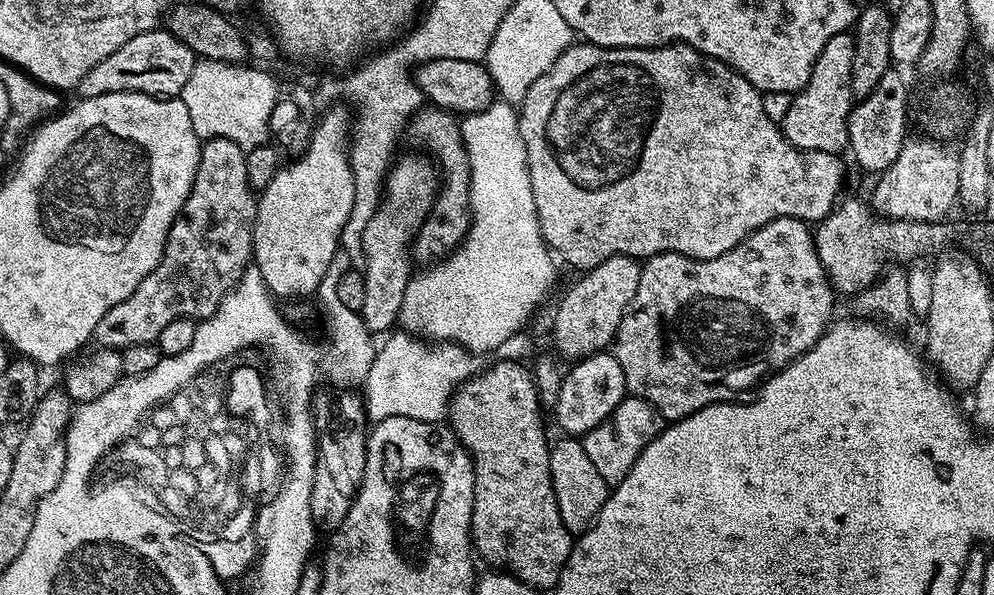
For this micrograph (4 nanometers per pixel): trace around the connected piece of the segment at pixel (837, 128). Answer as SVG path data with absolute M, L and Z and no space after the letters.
M851 31L834 34L814 62L810 82L795 93L790 110L782 121L785 138L805 152L843 153L848 148L848 116L854 107L850 70L854 66L854 35Z

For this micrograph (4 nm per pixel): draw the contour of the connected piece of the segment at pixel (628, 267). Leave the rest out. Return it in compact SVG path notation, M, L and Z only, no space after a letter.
M611 256L606 262L587 269L581 280L569 286L560 305L554 308L554 326L550 335L551 342L556 343L555 351L565 361L583 360L585 356L605 351L615 341L624 312L638 290L641 267L641 261L635 256Z

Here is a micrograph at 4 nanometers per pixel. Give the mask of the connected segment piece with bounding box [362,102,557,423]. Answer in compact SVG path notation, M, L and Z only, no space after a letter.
M494 102L490 106L486 106L477 112L467 113L460 123L462 130L462 142L466 146L466 154L470 162L470 194L468 195L468 210L470 213L470 223L468 232L464 235L464 241L455 248L453 252L449 252L443 260L435 261L425 272L417 271L409 280L406 286L406 294L402 298L402 306L400 307L399 327L409 328L418 335L433 336L436 340L453 340L454 343L440 342L438 344L428 344L422 340L418 340L408 334L402 332L398 334L391 333L384 344L377 349L374 362L367 372L367 378L363 383L365 401L365 413L371 421L385 420L386 417L408 417L418 418L419 421L430 421L437 423L441 421L447 413L448 405L451 403L451 395L456 389L474 376L481 369L482 363L470 352L464 348L469 348L472 352L490 352L494 348L498 348L497 357L503 360L519 360L521 362L531 361L536 355L536 342L533 336L528 332L520 332L524 328L524 323L531 318L536 312L536 307L543 302L548 296L548 291L556 284L556 264L553 253L544 242L544 235L540 233L540 219L538 218L538 210L534 202L534 194L532 193L532 173L528 167L528 159L526 158L526 148L522 142L522 134L520 133L520 118L515 107L507 108L500 102Z

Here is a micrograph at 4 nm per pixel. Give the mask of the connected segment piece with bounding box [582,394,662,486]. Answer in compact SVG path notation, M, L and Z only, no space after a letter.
M628 394L618 406L614 406L614 410L603 422L582 437L582 443L598 474L602 474L608 485L615 486L622 482L622 478L626 478L642 450L646 450L646 446L650 446L650 442L654 442L661 431L662 417L658 409L647 400Z

